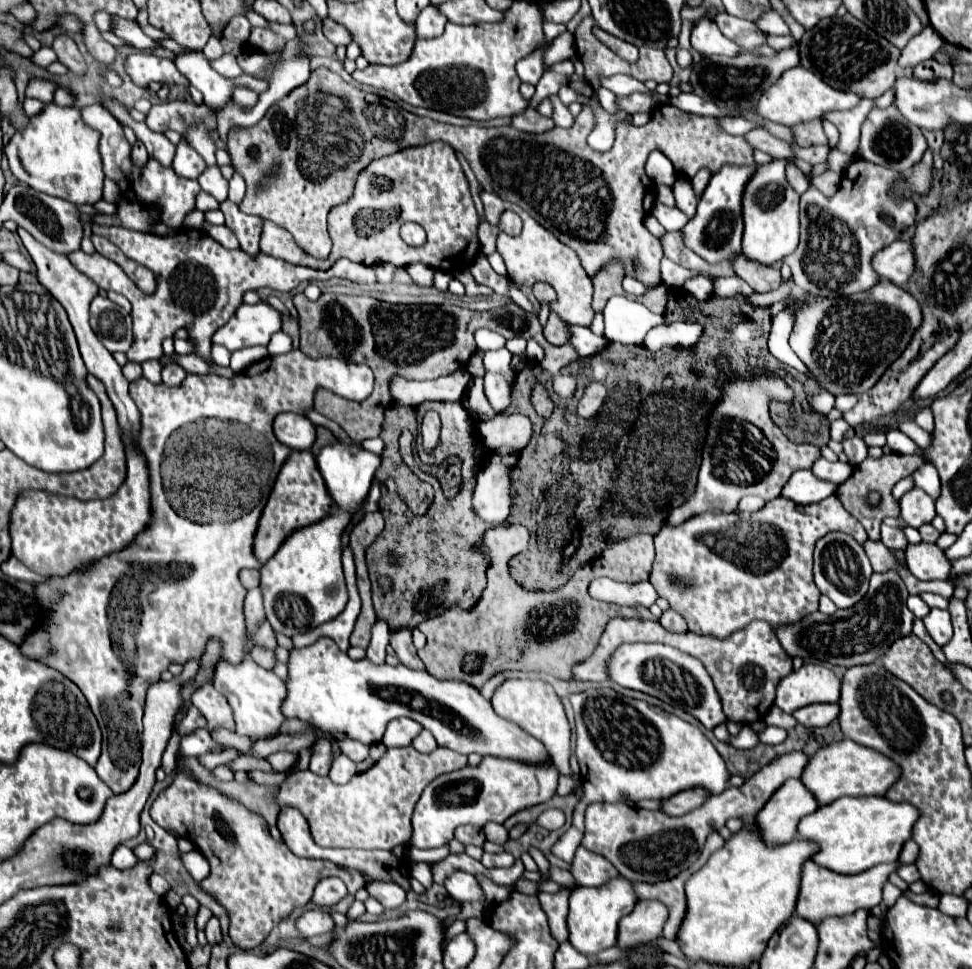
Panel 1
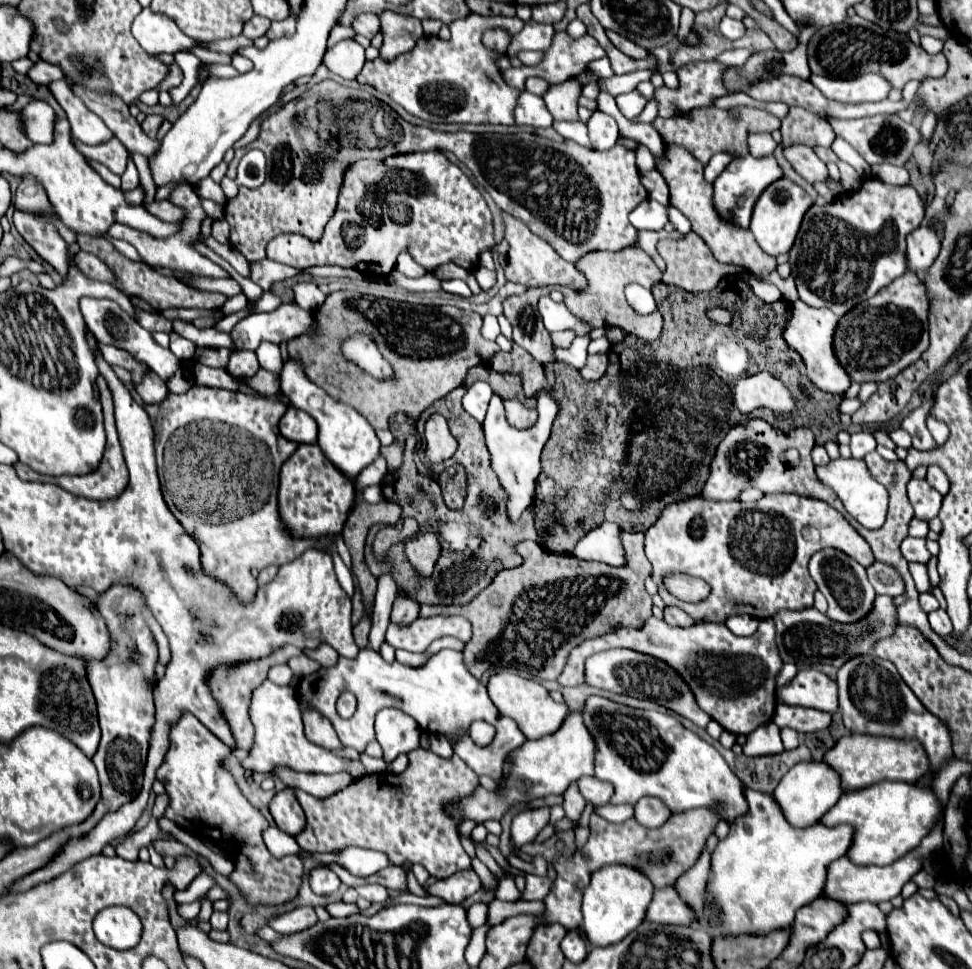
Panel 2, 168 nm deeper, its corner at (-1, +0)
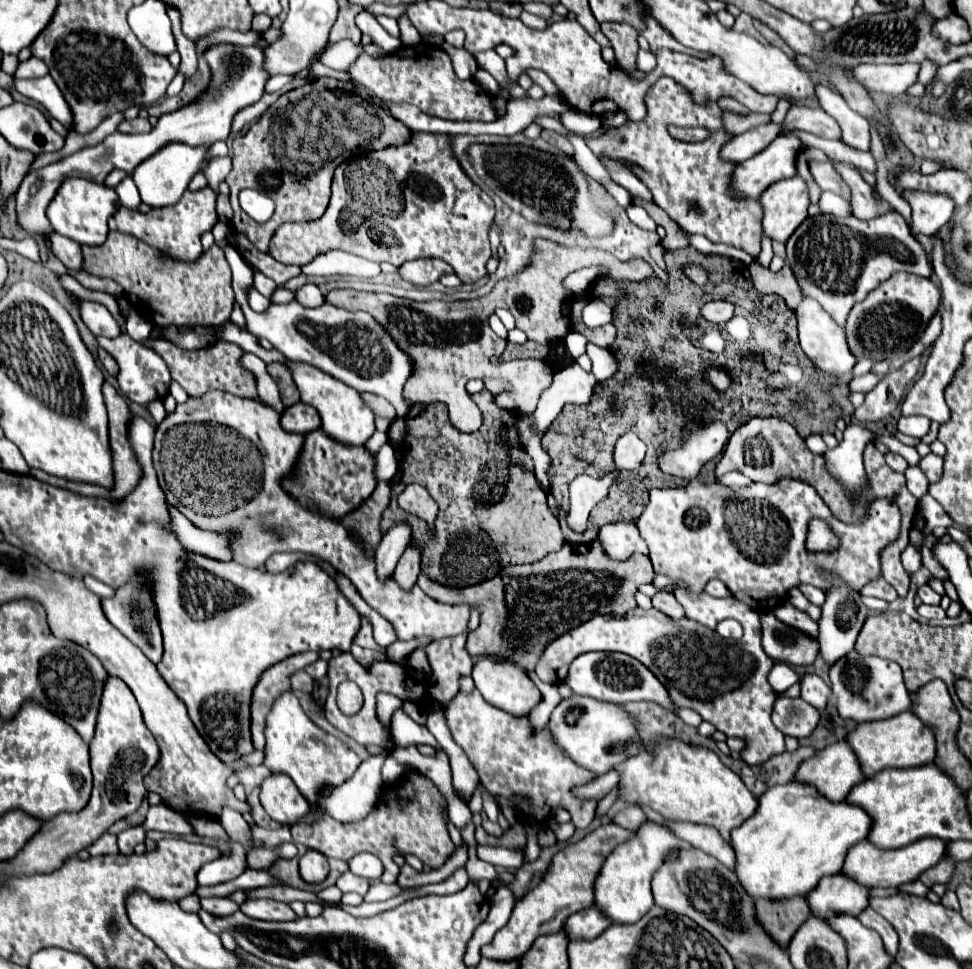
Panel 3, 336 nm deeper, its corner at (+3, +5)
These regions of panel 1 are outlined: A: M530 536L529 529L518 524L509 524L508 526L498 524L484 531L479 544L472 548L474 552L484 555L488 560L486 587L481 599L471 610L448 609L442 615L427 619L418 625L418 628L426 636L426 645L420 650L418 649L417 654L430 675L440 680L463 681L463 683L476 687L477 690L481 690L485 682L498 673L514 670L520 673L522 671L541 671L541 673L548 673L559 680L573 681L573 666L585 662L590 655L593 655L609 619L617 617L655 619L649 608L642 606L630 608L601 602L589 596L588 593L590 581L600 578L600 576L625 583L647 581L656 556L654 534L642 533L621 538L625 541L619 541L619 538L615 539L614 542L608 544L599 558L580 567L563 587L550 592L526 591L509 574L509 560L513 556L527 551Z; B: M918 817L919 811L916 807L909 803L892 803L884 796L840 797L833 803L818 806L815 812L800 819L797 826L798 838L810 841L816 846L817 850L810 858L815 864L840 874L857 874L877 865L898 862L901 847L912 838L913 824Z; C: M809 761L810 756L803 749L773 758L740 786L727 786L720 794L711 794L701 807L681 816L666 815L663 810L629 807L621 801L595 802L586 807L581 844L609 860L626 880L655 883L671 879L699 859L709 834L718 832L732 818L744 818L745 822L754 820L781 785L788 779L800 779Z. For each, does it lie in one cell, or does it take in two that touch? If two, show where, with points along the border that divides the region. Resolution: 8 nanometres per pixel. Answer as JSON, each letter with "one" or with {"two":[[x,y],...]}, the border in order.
{"A":"one","B":"one","C":"one"}

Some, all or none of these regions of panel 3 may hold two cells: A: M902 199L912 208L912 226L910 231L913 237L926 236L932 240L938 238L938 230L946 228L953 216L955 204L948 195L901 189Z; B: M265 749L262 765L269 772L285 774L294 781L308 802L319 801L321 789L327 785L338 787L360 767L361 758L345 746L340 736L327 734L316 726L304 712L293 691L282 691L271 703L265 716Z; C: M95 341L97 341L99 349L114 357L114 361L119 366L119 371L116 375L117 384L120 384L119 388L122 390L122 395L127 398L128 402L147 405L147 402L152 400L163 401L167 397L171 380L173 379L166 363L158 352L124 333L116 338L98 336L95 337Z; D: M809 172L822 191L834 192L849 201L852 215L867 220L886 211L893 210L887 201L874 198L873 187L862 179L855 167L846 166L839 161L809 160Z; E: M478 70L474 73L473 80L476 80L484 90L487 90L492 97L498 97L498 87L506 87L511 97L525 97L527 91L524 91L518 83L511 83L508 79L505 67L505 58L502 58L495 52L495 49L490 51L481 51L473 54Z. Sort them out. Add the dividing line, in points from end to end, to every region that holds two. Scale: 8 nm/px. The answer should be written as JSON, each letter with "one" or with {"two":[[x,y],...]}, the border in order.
{"A":"one","B":"one","C":"one","D":{"two":[[831,161],[830,163],[838,176],[848,187],[849,201]]},"E":{"two":[[479,67],[481,66],[485,69],[499,85]]}}

